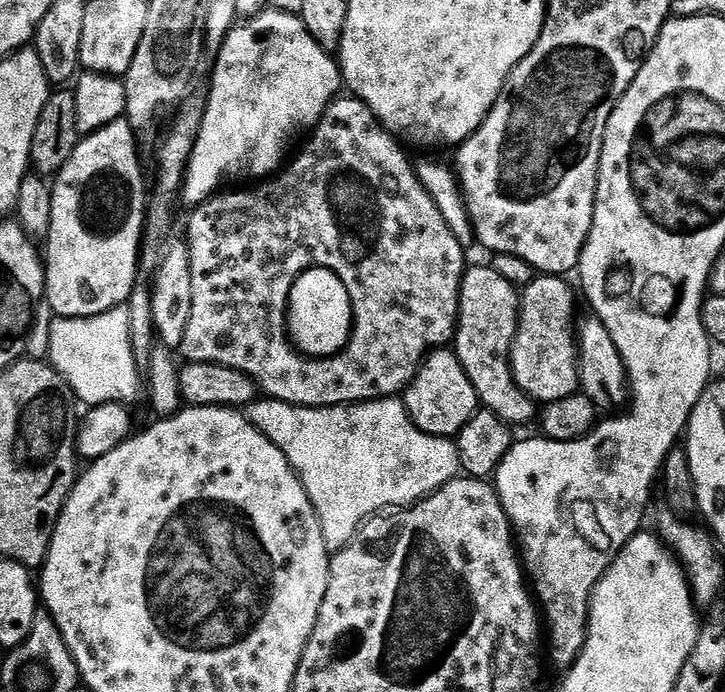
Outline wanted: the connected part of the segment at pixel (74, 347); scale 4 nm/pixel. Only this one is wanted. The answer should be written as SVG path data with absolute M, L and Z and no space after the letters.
M127 306L111 308L90 318L53 319L50 326L50 342L47 359L56 373L68 385L71 395L84 406L98 404L123 404L132 406L142 396L142 369L135 362L134 350L131 348L130 310Z

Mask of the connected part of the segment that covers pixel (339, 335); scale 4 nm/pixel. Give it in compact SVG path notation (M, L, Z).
M311 268L294 282L288 302L288 338L297 352L313 358L336 356L352 337L352 299L338 274Z

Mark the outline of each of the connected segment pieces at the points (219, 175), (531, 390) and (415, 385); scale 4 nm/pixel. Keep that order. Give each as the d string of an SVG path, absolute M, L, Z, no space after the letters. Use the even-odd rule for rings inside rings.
M269 10L237 23L220 47L215 60L216 69L212 72L208 104L203 105L204 116L187 172L184 173L182 197L189 206L207 204L221 189L231 185L228 184L231 180L260 182L281 171L285 163L284 155L291 150L292 143L300 135L303 137L311 133L342 92L339 63L322 50L318 42L314 42L299 15Z
M537 275L520 298L520 326L512 344L512 373L516 384L531 399L541 405L558 402L558 398L577 395L580 387L580 350L578 347L578 316L576 320L577 289L567 284L564 276Z
M452 350L429 352L412 383L404 389L402 399L412 421L431 436L455 438L478 411L474 386L470 386L470 378L466 378L466 370L462 370L462 362Z

